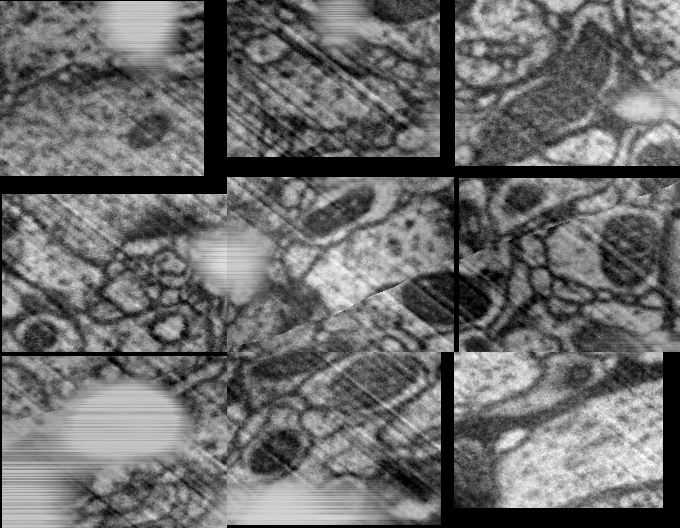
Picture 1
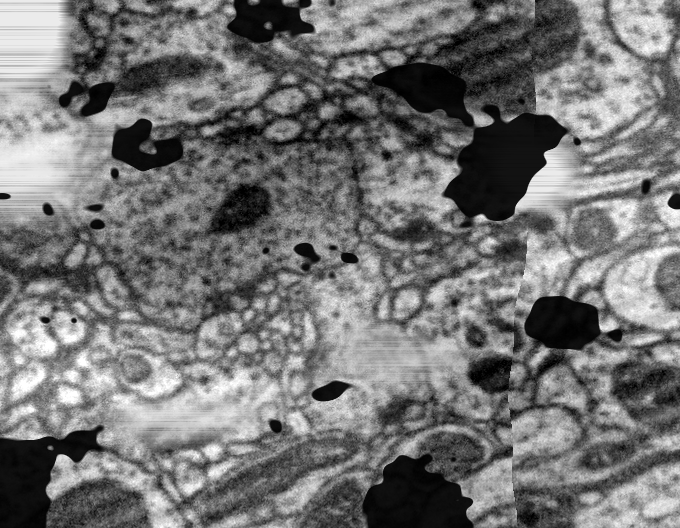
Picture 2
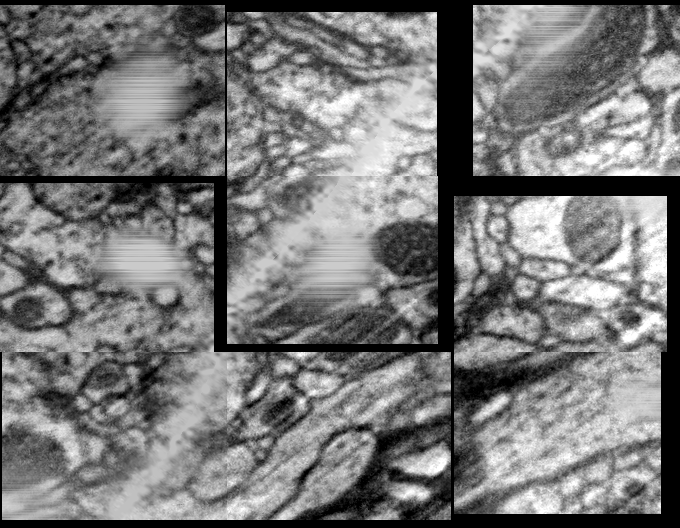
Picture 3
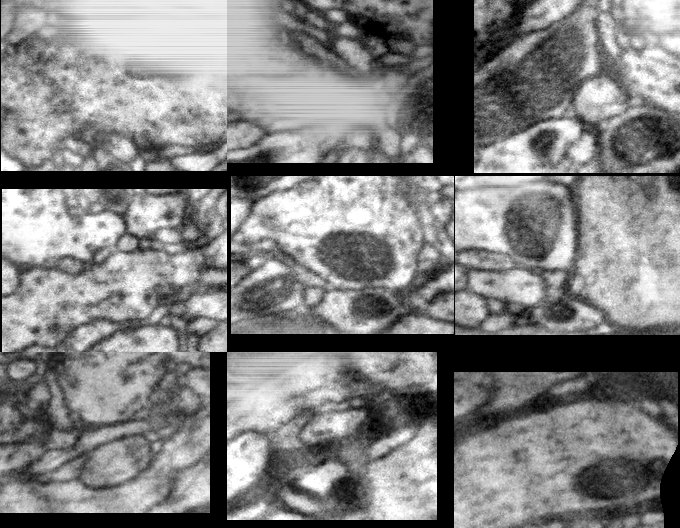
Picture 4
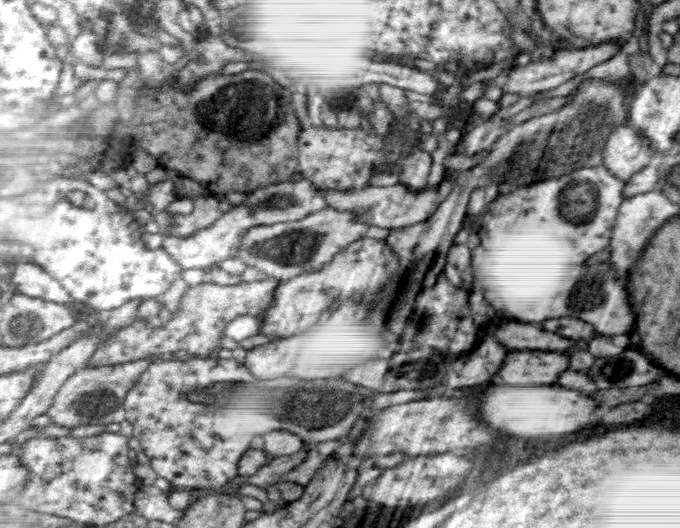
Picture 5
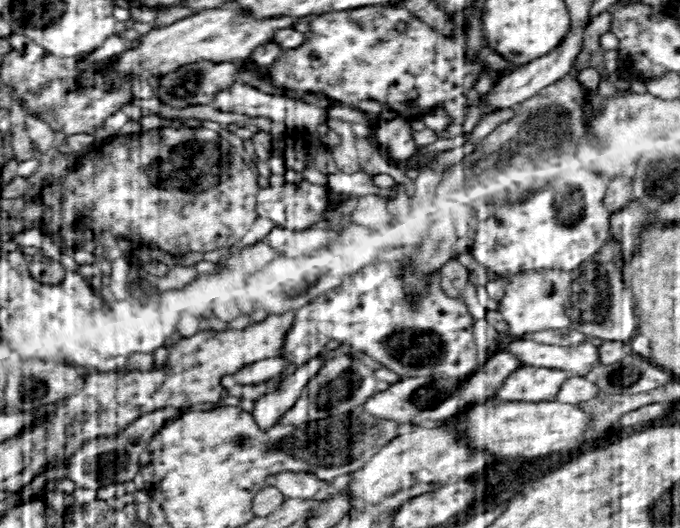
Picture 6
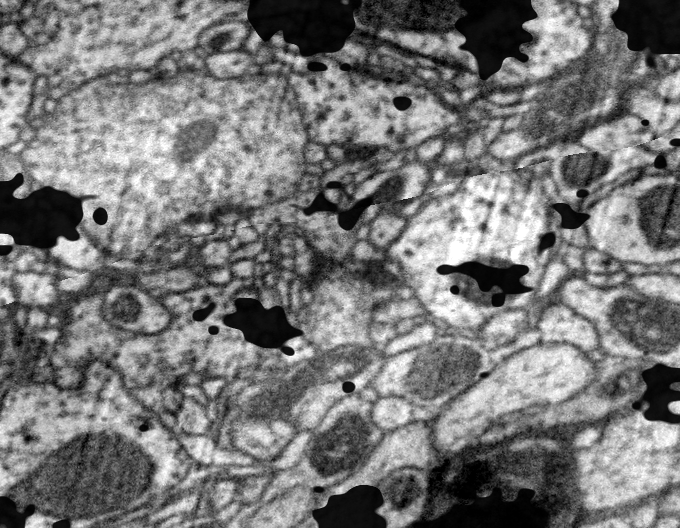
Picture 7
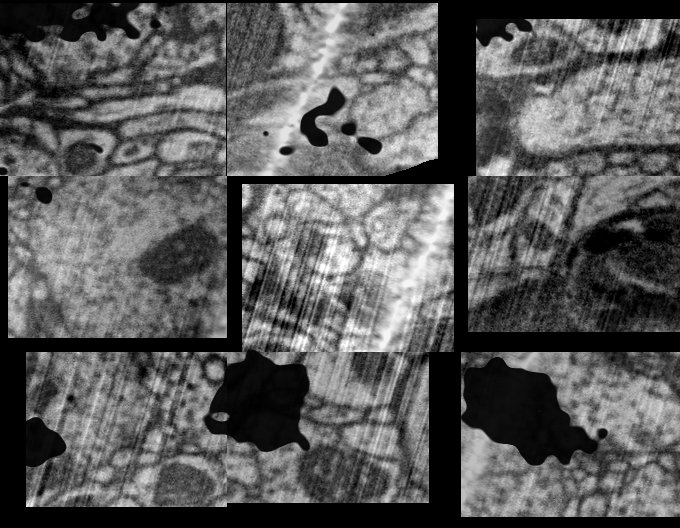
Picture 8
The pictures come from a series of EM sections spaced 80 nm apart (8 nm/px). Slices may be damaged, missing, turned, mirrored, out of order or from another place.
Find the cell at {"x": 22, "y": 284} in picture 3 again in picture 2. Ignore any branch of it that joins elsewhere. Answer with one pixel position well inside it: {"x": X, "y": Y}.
{"x": 72, "y": 332}

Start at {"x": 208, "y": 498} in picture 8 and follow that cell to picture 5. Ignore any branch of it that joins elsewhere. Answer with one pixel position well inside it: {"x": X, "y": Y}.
{"x": 195, "y": 418}

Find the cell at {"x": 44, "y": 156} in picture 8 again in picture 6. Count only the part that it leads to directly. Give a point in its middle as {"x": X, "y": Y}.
{"x": 427, "y": 335}

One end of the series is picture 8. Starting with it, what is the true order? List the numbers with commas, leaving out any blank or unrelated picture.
8, 2, 7, 1, 3, 4, 6, 5

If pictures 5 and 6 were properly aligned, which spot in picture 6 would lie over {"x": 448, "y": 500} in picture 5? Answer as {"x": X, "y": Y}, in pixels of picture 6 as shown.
{"x": 466, "y": 523}

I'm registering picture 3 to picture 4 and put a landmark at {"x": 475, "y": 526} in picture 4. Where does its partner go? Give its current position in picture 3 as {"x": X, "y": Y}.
{"x": 553, "y": 464}

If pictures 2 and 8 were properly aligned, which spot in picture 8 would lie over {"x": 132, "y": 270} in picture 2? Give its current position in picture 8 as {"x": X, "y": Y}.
{"x": 78, "y": 297}

